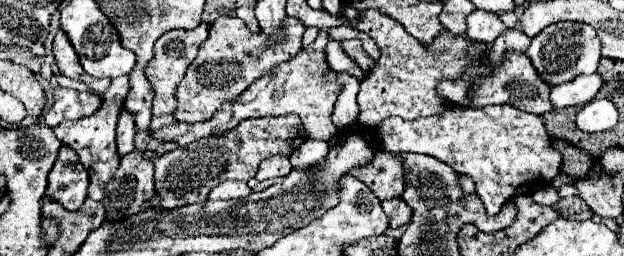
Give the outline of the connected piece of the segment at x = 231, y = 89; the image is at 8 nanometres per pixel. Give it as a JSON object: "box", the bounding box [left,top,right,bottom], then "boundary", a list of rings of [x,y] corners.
{"box":[173,16,305,122],"boundary":[[[233,16],[217,18],[209,26],[209,38],[201,44],[199,54],[187,68],[185,78],[177,84],[177,108],[173,112],[173,118],[179,122],[205,122],[207,118],[211,118],[223,102],[237,98],[267,70],[291,60],[301,50],[303,30],[305,26],[299,20],[287,18],[287,42],[283,46],[269,46],[263,50],[263,46],[267,44],[267,34],[251,34],[245,22]]]}

